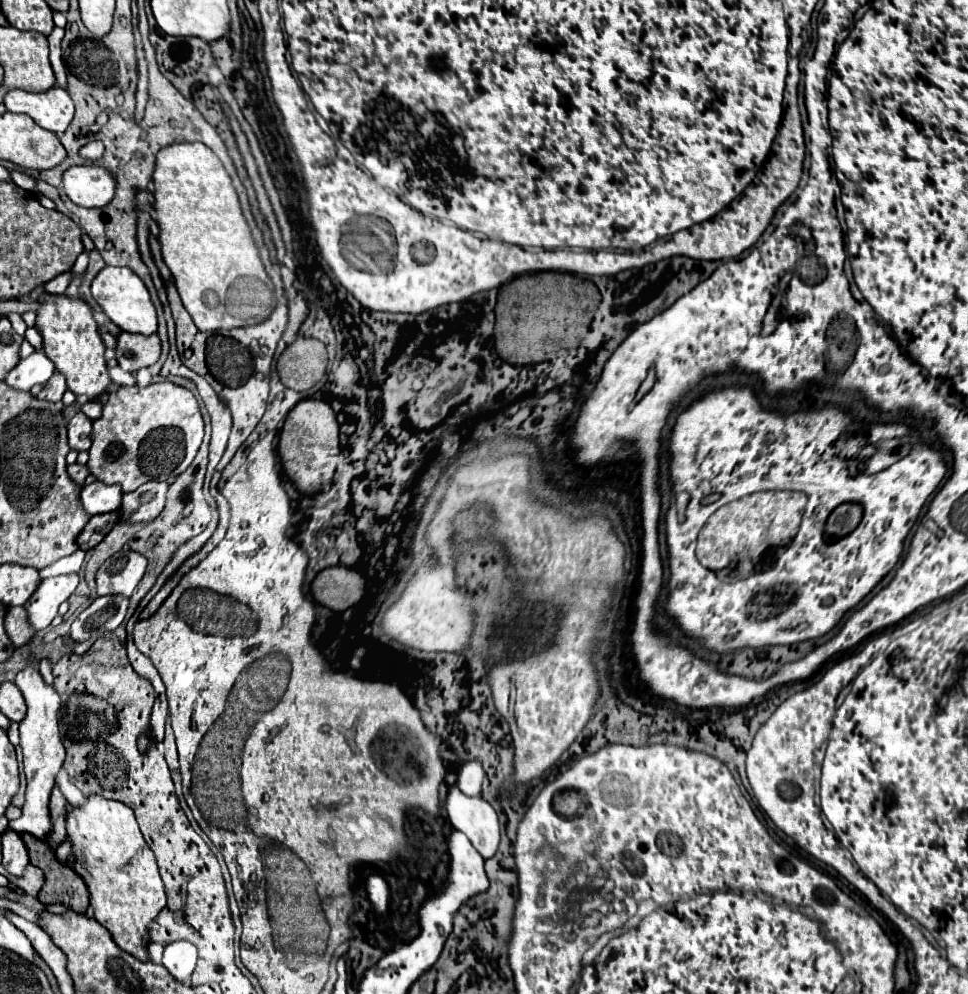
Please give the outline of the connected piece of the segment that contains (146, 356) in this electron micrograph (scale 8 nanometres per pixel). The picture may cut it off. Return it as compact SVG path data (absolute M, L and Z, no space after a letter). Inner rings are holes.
M121 331L117 335L115 355L117 355L117 363L123 371L135 373L141 367L149 367L161 355L159 335L153 333L147 337L147 335L135 335L135 333Z

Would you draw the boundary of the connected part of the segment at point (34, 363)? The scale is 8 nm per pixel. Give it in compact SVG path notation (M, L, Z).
M35 351L33 355L21 359L19 365L9 371L5 383L17 391L29 391L33 385L47 383L53 373L55 365L47 359L47 355L43 351Z

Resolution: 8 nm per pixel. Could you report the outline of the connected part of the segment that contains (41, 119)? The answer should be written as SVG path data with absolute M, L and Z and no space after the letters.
M51 87L43 93L29 93L29 91L9 91L3 99L7 111L25 113L29 115L39 127L51 133L63 133L71 119L75 105L71 97L61 87Z

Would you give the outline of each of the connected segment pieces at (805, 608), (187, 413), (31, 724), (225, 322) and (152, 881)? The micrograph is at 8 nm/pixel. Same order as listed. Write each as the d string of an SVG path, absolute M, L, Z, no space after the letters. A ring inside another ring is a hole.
M729 387L713 391L701 397L685 413L679 415L677 425L673 427L673 435L669 439L669 449L673 455L671 479L673 491L689 493L691 501L685 509L683 519L677 515L675 505L671 505L671 509L667 511L671 593L665 603L665 609L671 617L675 617L675 621L687 635L701 639L705 647L717 653L723 651L731 653L743 647L761 647L761 645L793 645L805 639L815 639L831 631L839 623L843 613L853 609L895 567L911 525L915 523L927 497L939 487L941 479L947 473L947 467L939 457L939 451L931 451L931 447L919 447L875 475L845 477L847 459L859 459L861 461L859 469L863 471L865 461L875 453L875 445L881 439L899 439L907 433L905 425L895 423L895 425L873 425L869 429L869 435L845 434L845 427L851 422L847 410L831 404L817 411L803 411L785 417L767 413L761 409L759 401L755 399L749 387ZM771 489L801 491L809 497L799 533L771 569L733 583L721 581L711 569L703 567L695 557L695 541L701 527L719 507L745 495ZM841 503L859 503L863 509L861 523L855 531L841 537L837 543L829 543L825 539L825 523L831 511Z
M171 381L147 387L131 385L107 393L103 413L93 421L89 471L107 485L121 485L125 493L149 481L169 481L195 459L203 441L203 417L195 395Z
M27 659L27 661L29 661L27 667L21 669L15 677L15 685L21 689L21 693L27 701L27 715L19 723L23 765L25 765L25 773L27 773L27 795L25 795L25 805L21 809L23 815L15 821L9 821L9 829L17 831L17 833L31 833L37 839L49 841L47 839L49 829L51 829L49 795L55 785L55 775L59 773L63 759L65 759L65 747L59 737L59 719L57 719L61 701L59 701L59 693L55 691L55 687L47 685L45 679L41 677L39 665L31 663L33 659Z
M171 143L157 153L155 171L153 171L153 209L157 213L157 227L159 235L157 241L161 245L161 255L165 265L169 267L175 287L181 295L181 301L189 315L193 317L195 325L202 332L218 332L219 329L233 329L241 327L239 317L231 317L225 309L225 291L237 277L255 277L269 283L269 277L263 269L257 245L251 237L251 231L243 219L237 193L231 185L225 167L217 159L217 155L201 143Z
M89 793L81 805L69 807L65 821L67 839L71 841L75 855L75 861L69 867L79 873L89 889L93 917L111 931L115 943L123 951L141 961L149 959L145 937L149 923L165 907L165 891L155 855L139 831L133 809L125 807L125 803Z

